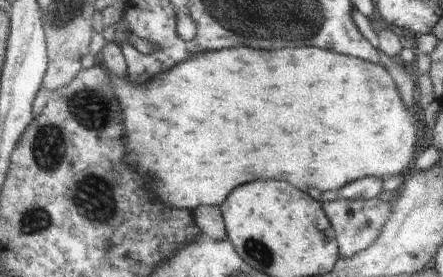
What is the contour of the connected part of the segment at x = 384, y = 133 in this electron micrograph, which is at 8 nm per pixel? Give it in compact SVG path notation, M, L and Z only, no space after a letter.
M237 47L237 49L221 49L221 51L205 51L201 55L193 55L193 59L181 62L181 67L173 68L173 71L165 71L164 74L157 75L157 79L153 79L153 83L131 83L127 78L113 77L114 84L118 92L118 98L121 97L121 107L125 107L125 127L129 127L129 155L133 155L133 167L137 167L140 170L141 175L145 175L145 183L147 183L147 173L143 171L153 171L155 179L153 179L153 193L161 199L161 203L165 203L167 207L181 207L181 209L196 209L200 206L221 206L221 203L227 199L227 195L243 185L243 183L253 183L255 179L283 179L283 169L287 171L287 179L291 179L293 187L297 189L307 189L307 187L313 187L313 189L319 189L319 191L331 191L331 190L341 190L344 186L348 186L349 183L356 182L359 179L365 177L373 177L373 179L382 179L397 176L397 173L403 173L407 169L407 165L413 161L413 151L415 151L415 121L411 117L411 113L407 111L407 107L401 103L399 99L399 93L395 89L395 83L393 79L389 77L389 73L383 69L383 65L375 64L372 62L364 61L363 59L358 59L349 55L337 55L333 51L327 51L327 49L315 49L315 47L299 47L299 49L277 49L277 51L261 51L261 49L249 49L249 47Z

